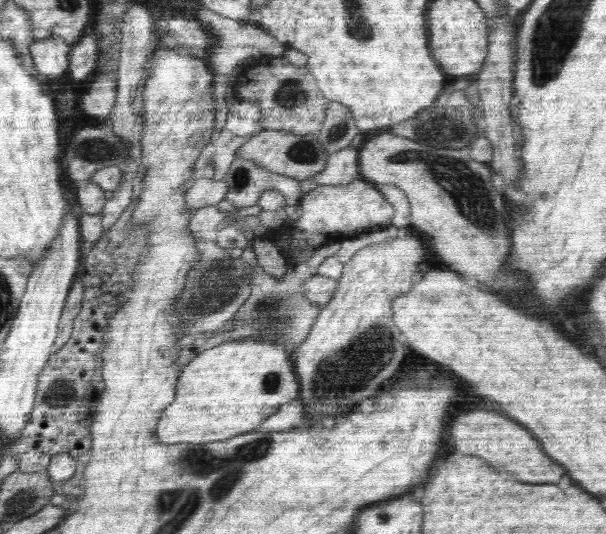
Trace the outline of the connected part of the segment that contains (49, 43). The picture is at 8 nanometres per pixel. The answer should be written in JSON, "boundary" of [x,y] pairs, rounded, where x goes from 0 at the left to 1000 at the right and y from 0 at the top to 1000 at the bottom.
{"boundary":[[[86,66],[51,81],[46,92],[61,135],[84,154],[84,146],[112,137],[117,88],[99,67]]]}

